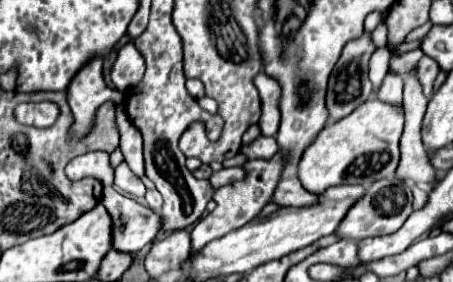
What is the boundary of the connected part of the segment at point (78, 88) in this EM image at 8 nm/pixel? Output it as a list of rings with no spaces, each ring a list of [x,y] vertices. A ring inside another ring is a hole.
[[[93,59],[75,75],[75,81],[67,89],[67,101],[73,111],[71,135],[75,135],[75,139],[91,131],[91,123],[95,123],[97,109],[107,99],[121,103],[123,93],[113,91],[105,85],[103,71],[101,71],[101,59]]]

